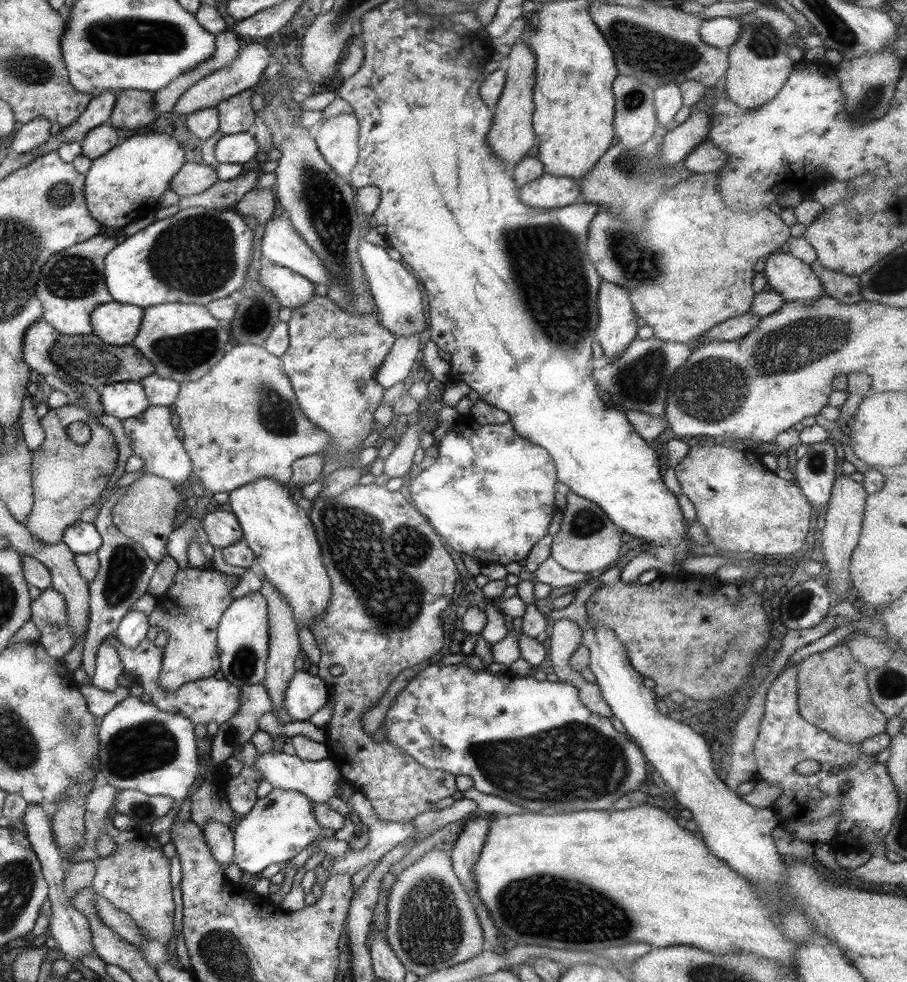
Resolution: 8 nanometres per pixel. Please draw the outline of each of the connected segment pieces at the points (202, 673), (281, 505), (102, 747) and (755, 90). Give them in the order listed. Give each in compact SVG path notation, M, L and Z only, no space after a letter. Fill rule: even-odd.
M213 566L208 568L186 568L178 570L174 576L174 581L168 591L162 596L156 596L156 609L148 615L150 625L156 625L159 632L165 632L168 635L168 643L163 648L161 660L161 671L159 685L161 691L176 692L181 688L192 686L195 680L210 679L219 670L220 659L217 649L217 631L220 620L226 612L226 609L234 602L232 598L232 584L230 584L230 575L223 574Z
M260 477L254 482L236 488L236 490L229 493L227 504L230 504L232 513L236 516L243 530L243 540L256 554L256 562L264 572L264 580L268 580L268 584L276 592L280 592L288 604L292 605L292 616L294 616L296 626L310 629L312 622L316 622L324 614L324 609L327 607L330 598L332 598L332 581L330 581L328 571L324 567L320 543L311 518L302 507L294 502L292 491L287 487L287 484L282 484L272 477Z
M129 696L106 716L103 716L101 724L96 729L99 742L98 772L103 774L106 783L120 788L120 790L139 790L146 796L160 795L174 799L174 804L167 814L162 818L156 818L152 823L151 833L153 835L158 836L158 834L171 828L175 816L180 810L180 805L187 797L188 788L196 782L196 776L199 775L198 771L201 766L194 727L193 722L185 714L164 712L153 706L152 703L142 702L140 697Z
M758 3L753 11L739 14L741 31L738 40L729 48L728 72L723 84L727 98L742 110L754 110L773 100L789 80L794 62L788 55L796 35L796 22L776 4Z

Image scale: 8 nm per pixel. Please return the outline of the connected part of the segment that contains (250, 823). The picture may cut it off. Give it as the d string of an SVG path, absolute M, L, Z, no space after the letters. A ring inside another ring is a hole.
M272 789L256 801L248 814L242 815L234 829L235 863L253 876L276 862L287 862L304 848L316 841L316 837L334 837L331 829L324 828L314 816L313 801L297 790Z

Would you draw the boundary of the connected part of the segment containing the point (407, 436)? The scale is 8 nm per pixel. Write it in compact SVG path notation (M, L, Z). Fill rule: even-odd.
M420 420L407 428L393 452L384 460L384 475L390 478L400 478L408 474L414 465L414 454L420 448L421 432L427 432L427 430Z

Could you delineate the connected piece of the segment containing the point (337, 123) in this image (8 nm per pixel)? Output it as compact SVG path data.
M340 114L314 131L319 152L337 175L347 179L359 156L359 123L354 114Z

